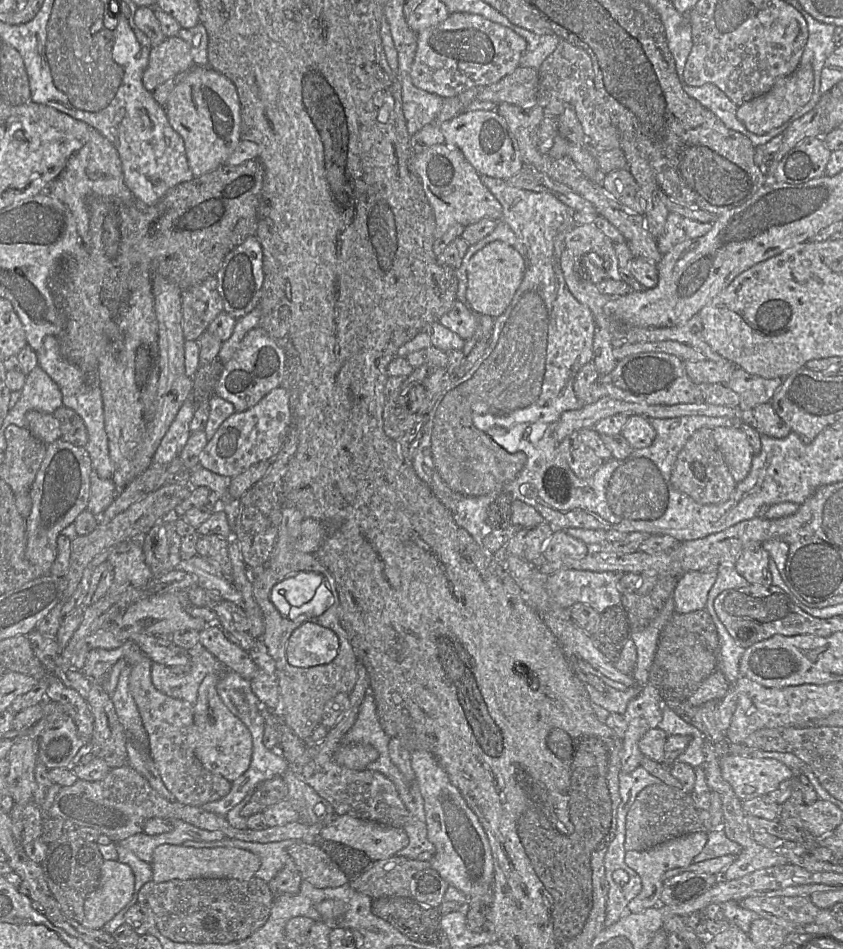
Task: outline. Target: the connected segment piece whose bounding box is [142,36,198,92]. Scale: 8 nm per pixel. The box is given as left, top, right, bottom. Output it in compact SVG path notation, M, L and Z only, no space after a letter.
M179 36L168 37L152 47L142 82L148 91L153 92L165 81L192 67L198 66L193 64L190 45Z

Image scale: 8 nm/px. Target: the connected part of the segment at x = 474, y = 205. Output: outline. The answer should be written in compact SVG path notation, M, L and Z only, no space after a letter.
M446 144L431 146L415 154L413 168L434 212L435 239L443 236L455 224L466 227L482 219L502 219L501 203L483 184L481 175L459 150L451 149Z

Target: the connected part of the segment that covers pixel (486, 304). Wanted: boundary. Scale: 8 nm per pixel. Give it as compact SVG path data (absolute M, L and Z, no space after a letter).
M502 241L489 243L474 254L468 265L466 298L470 309L493 318L503 314L521 285L524 273L524 259L513 246Z

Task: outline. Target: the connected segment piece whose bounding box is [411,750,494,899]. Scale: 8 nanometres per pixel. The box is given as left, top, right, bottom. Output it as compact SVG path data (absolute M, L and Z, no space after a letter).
M411 752L411 767L423 798L427 837L436 848L430 867L449 885L463 892L468 899L491 891L494 879L493 857L487 836L476 814L430 752Z

